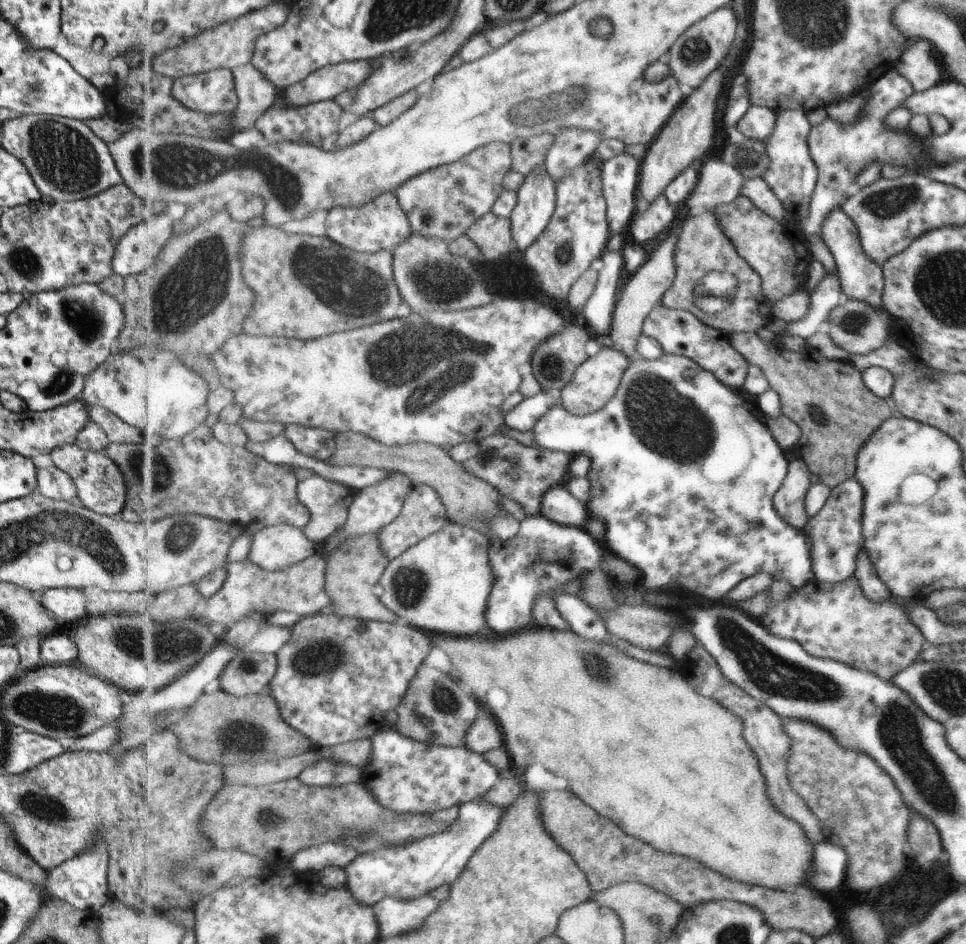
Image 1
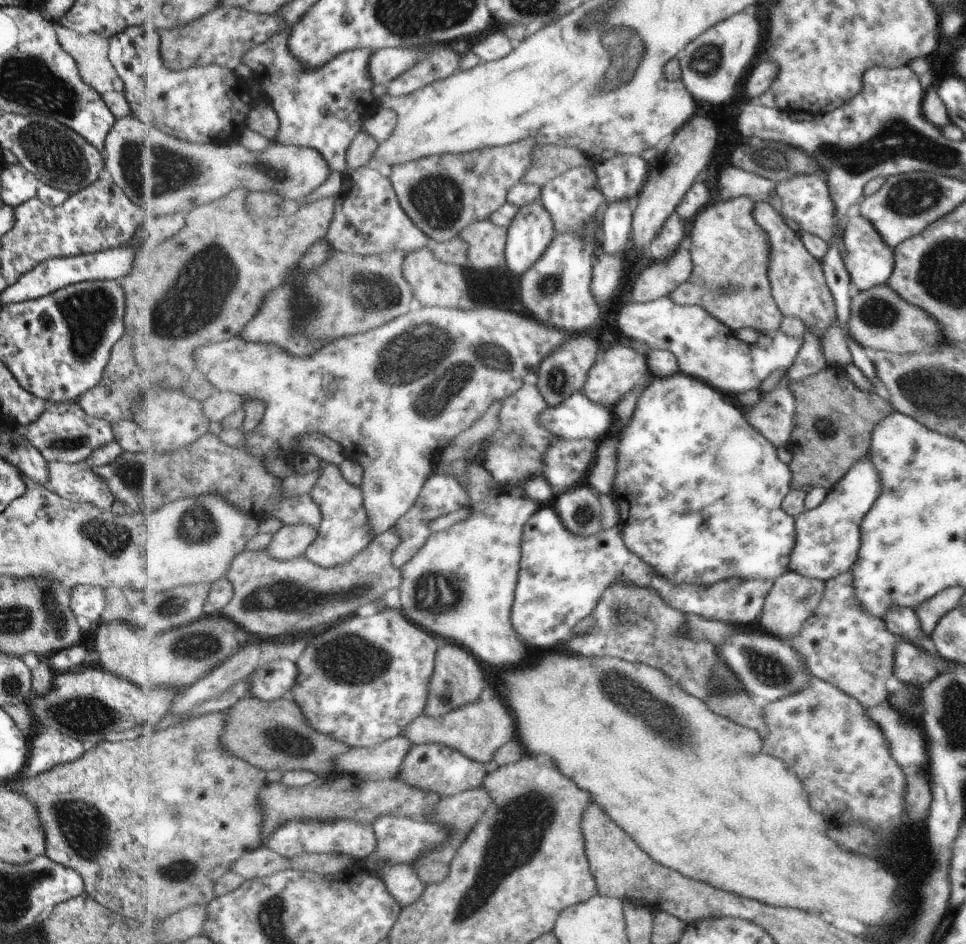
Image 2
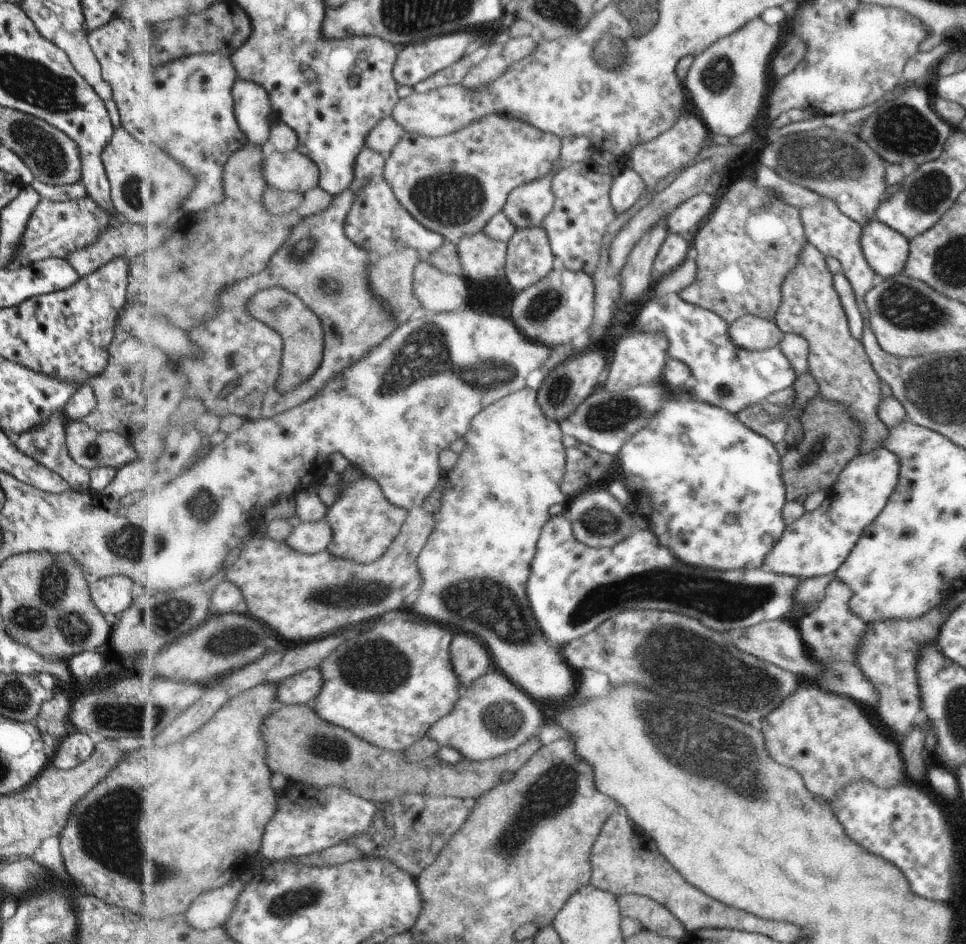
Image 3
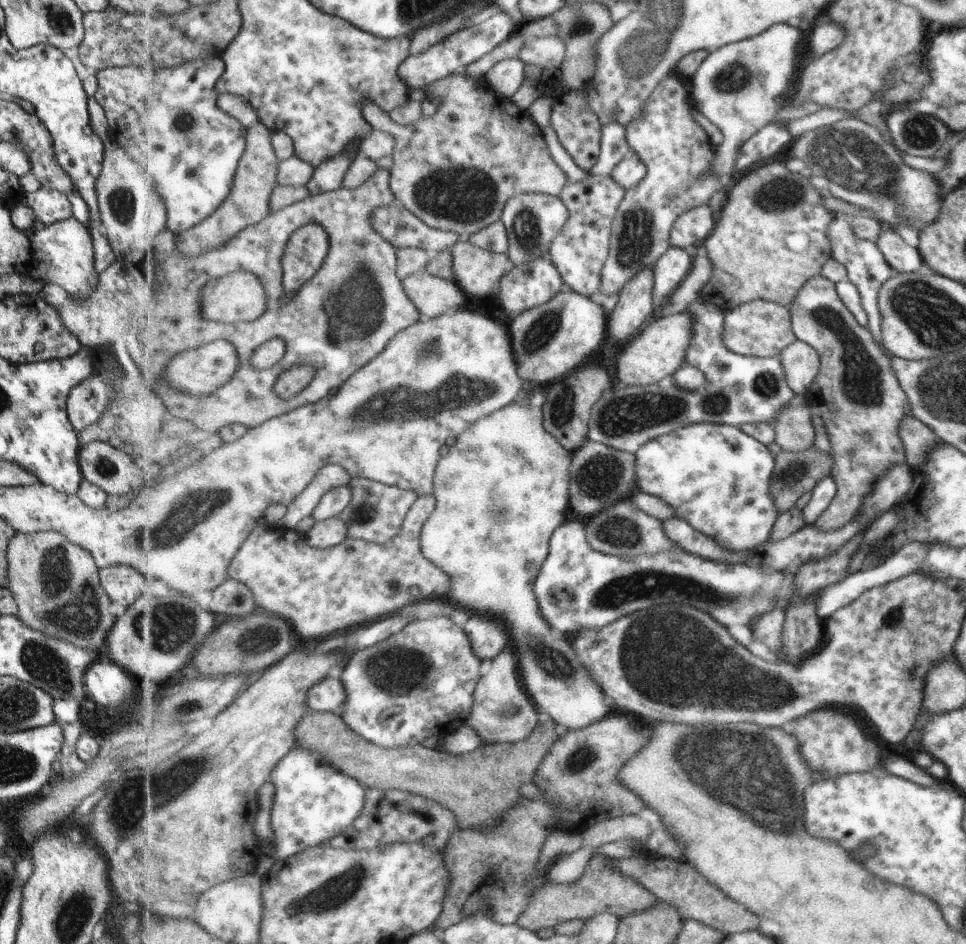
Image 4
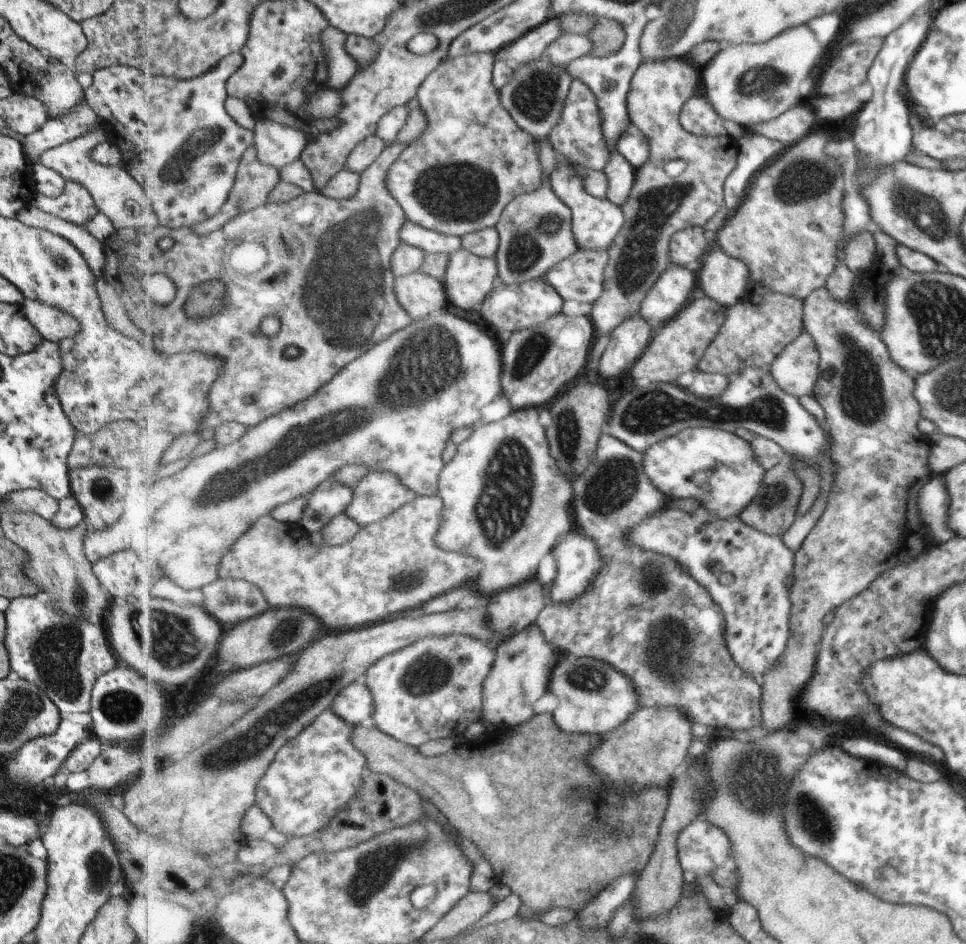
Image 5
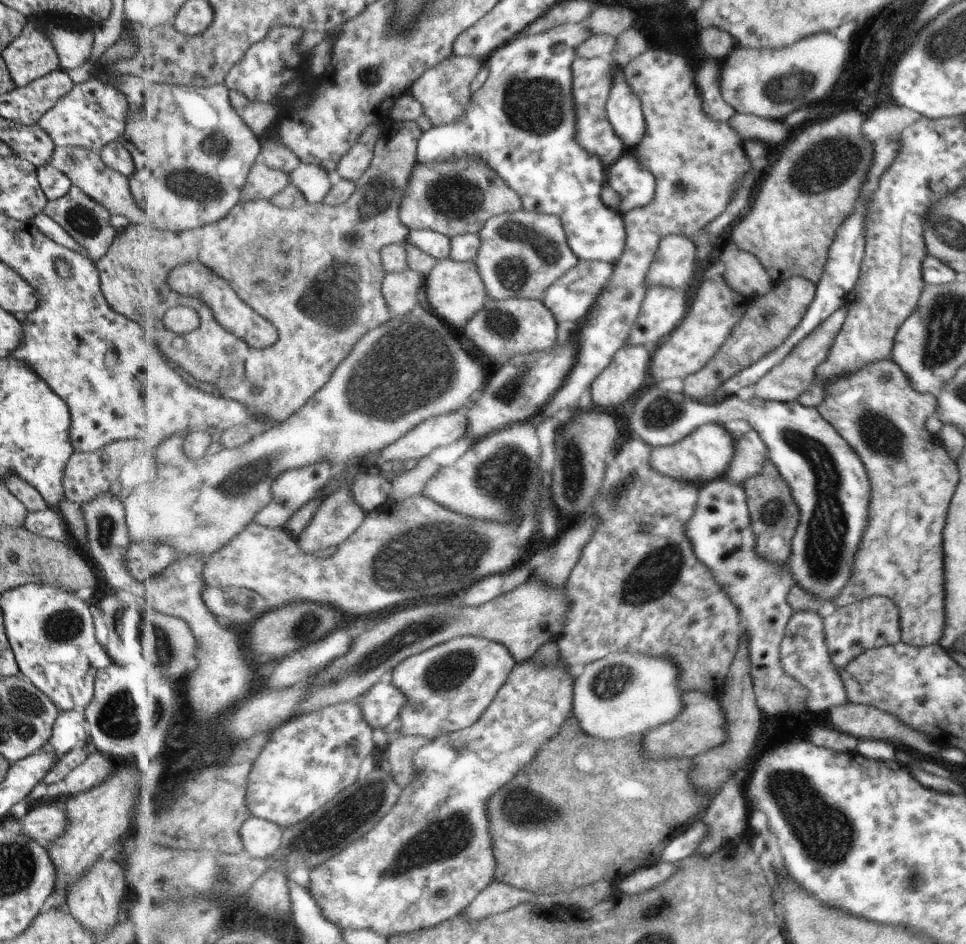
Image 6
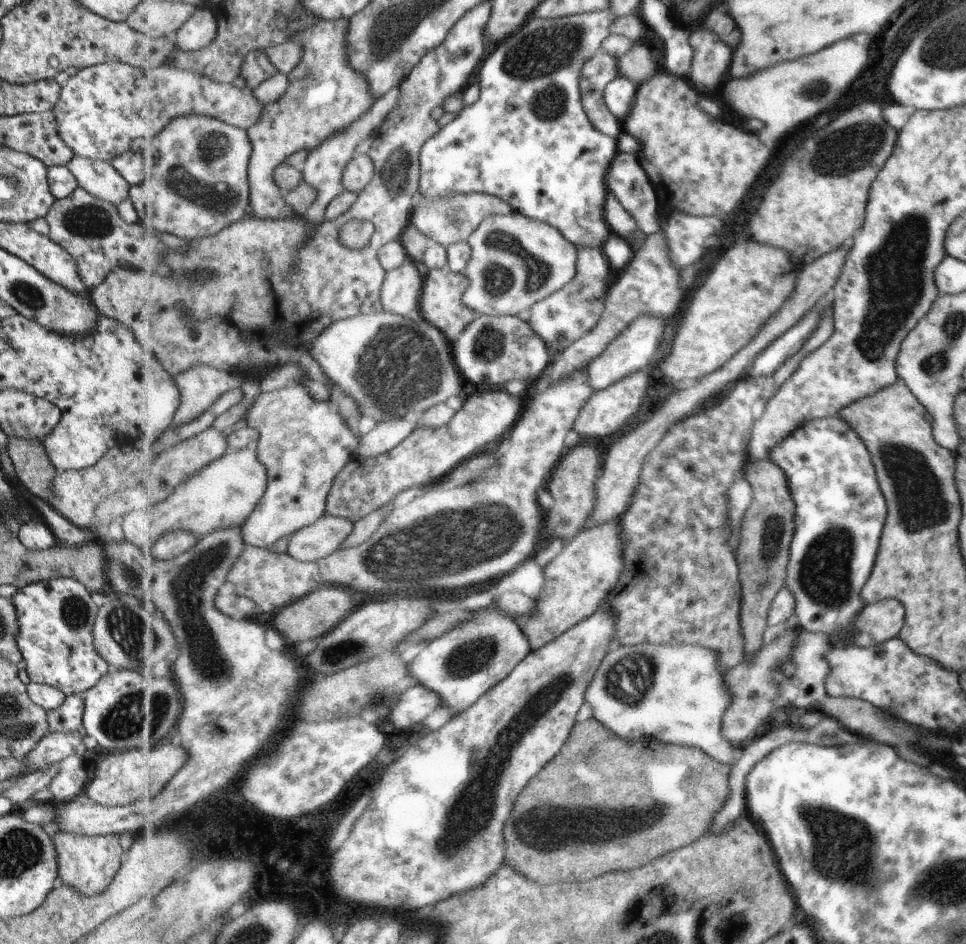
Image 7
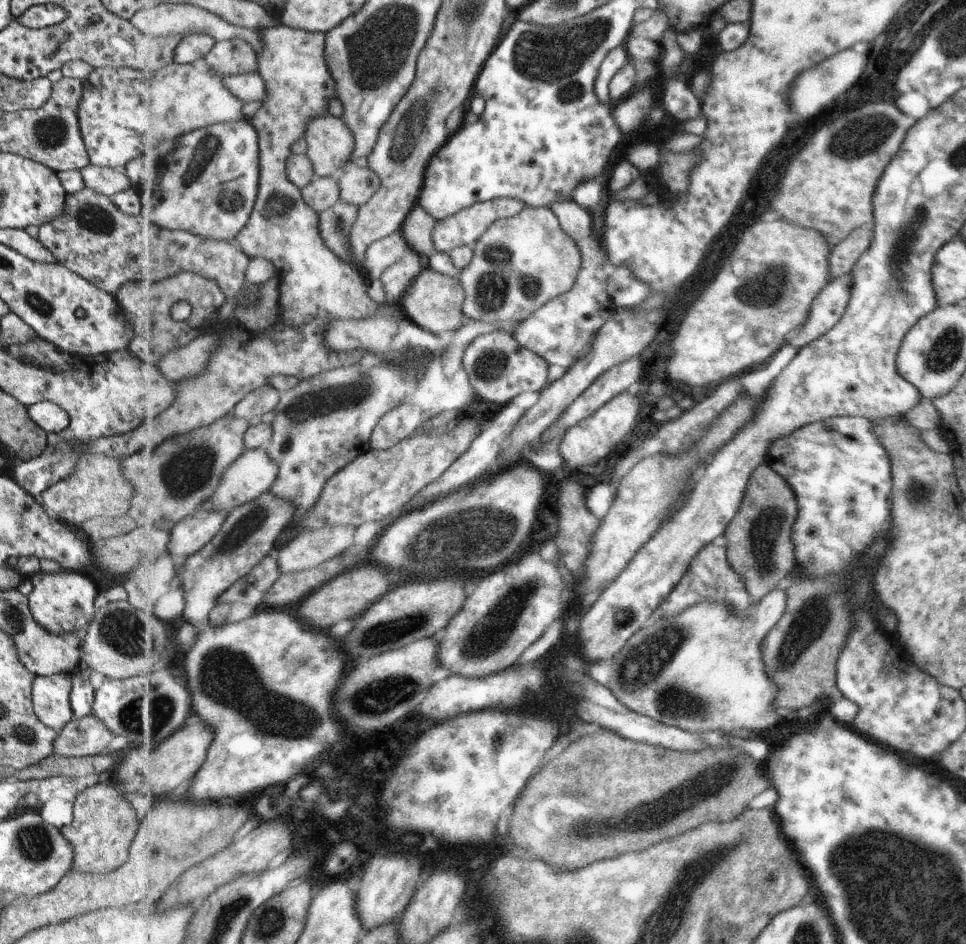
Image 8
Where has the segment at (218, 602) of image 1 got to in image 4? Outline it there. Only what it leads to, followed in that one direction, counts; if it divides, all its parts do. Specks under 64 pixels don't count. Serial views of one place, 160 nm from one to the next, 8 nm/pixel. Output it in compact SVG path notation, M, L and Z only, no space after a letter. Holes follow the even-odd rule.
M434 495L419 497L412 504L399 536L384 545L349 537L339 546L318 549L306 541L304 533L267 528L261 522L234 556L229 578L244 582L254 592L260 611L283 617L292 624L300 638L327 638L335 632L347 632L348 629L395 616L403 612L403 608L411 608L415 602L445 596L451 584L449 575L427 559L422 551L422 532L434 514L435 500Z

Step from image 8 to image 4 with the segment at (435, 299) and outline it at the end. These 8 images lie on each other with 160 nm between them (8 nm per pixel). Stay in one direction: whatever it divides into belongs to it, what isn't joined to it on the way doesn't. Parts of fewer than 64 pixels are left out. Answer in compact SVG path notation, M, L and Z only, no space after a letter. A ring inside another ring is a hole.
M460 240L452 249L454 280L471 296L486 297L497 293L502 278L514 267L508 254L479 248L471 241Z

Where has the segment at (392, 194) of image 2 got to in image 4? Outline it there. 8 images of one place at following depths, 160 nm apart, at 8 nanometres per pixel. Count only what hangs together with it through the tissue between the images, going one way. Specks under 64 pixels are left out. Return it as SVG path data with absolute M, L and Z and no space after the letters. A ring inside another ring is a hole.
M399 201L391 203L388 207L376 208L371 219L376 231L388 239L395 248L415 247L428 252L431 259L443 251L451 250L461 240L457 233L429 226Z

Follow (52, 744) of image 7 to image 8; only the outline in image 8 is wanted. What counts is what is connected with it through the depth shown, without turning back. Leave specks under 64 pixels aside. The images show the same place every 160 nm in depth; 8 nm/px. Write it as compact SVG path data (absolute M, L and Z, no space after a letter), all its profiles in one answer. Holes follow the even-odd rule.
M93 714L80 719L72 718L56 733L51 743L52 752L68 759L90 757L106 752L114 736Z

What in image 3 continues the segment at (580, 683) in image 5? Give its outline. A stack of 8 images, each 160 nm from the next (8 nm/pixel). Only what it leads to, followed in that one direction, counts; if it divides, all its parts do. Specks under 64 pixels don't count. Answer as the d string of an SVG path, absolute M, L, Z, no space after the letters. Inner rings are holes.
M529 387L522 388L516 393L511 393L509 396L494 402L490 407L481 411L472 421L470 432L464 437L467 441L467 446L462 450L459 464L447 474L448 484L442 498L443 504L440 513L435 516L437 526L435 532L430 536L425 547L418 556L418 567L423 579L422 587L420 588L420 595L415 601L414 607L410 610L413 616L419 616L427 620L435 620L435 622L443 622L443 625L453 624L465 632L477 634L491 650L493 660L497 662L497 668L501 668L505 674L517 685L520 689L525 690L527 694L531 694L537 702L549 702L549 700L567 700L575 694L575 678L569 666L567 666L567 659L565 657L566 646L557 643L550 643L545 638L544 634L539 632L537 622L533 618L529 600L527 600L527 580L530 580L532 564L534 562L535 553L538 550L539 536L543 526L549 522L551 516L551 508L555 504L565 504L567 502L566 494L561 492L559 484L563 480L565 474L565 466L568 463L568 454L566 453L566 445L564 444L565 434L562 432L560 424L553 419L550 419L542 405L538 401L538 391Z

